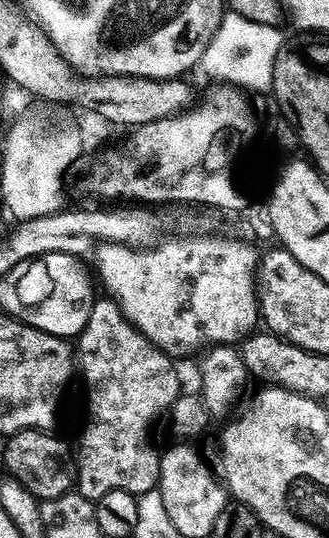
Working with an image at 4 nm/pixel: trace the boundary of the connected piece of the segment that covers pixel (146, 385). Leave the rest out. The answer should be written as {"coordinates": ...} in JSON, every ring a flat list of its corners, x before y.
{"coordinates":[[111,299,93,300,92,310,90,311,90,319,86,319,86,327,82,327,80,336,75,338,74,353,78,358,78,369,84,372,84,385,88,388,88,422,84,425,84,430,80,433,80,446,77,444,74,449,76,458,76,484,75,488,86,499,90,499,95,503,102,495,106,495,106,491,126,491,127,493,135,493,137,495,157,488,160,484,160,453,158,449,152,446,152,424,159,417,163,418,168,410,172,408,174,399,179,397,182,392,180,386,180,377,176,374,177,362,168,354,161,351,154,343,150,343,144,336,134,328,132,324,122,315,122,311]]}

